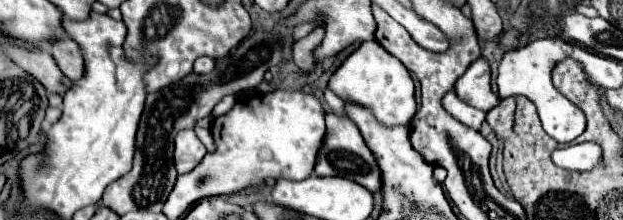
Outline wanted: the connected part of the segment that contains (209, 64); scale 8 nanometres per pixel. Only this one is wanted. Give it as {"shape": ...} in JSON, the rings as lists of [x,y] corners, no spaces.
{"shape":[[[201,56],[201,58],[195,60],[193,72],[197,72],[197,74],[207,74],[207,72],[211,72],[211,68],[215,68],[215,58],[211,58],[211,56]]]}

